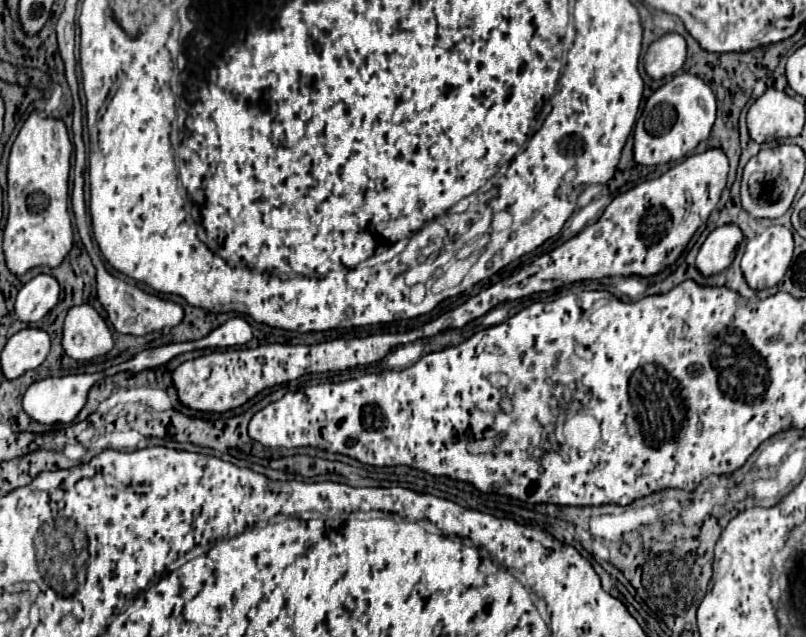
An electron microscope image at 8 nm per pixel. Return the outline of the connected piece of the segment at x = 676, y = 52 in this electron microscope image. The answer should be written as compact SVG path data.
M667 33L649 45L649 49L643 57L645 73L651 79L671 77L683 67L685 53L687 53L685 39L677 33Z

